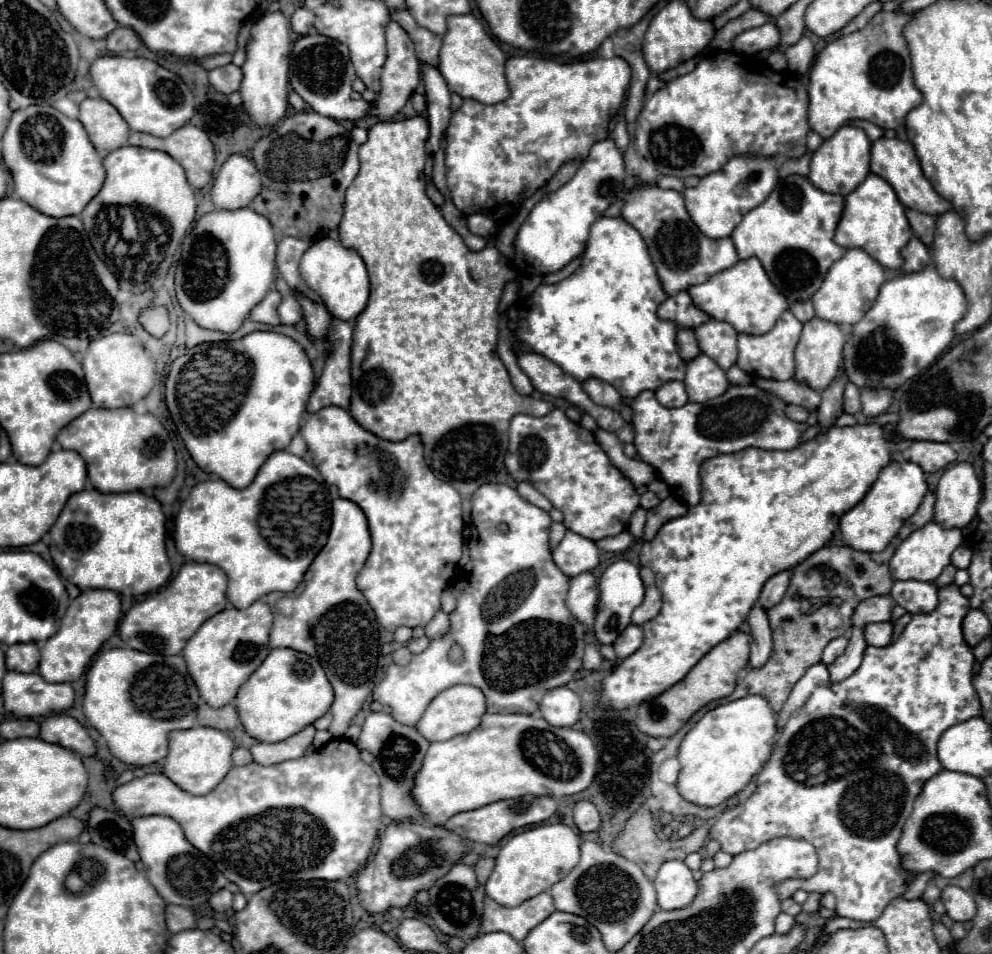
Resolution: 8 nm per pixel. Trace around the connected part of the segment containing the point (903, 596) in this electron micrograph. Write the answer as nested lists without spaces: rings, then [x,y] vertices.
[[[899,580],[891,588],[891,598],[907,612],[931,612],[937,604],[937,588],[931,582]]]

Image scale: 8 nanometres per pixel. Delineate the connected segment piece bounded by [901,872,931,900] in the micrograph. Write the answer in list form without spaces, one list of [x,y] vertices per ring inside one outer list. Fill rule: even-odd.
[[[923,872],[919,876],[915,876],[915,880],[911,880],[905,888],[905,892],[901,894],[901,898],[907,898],[907,900],[915,900],[915,898],[921,898],[923,896],[923,890],[925,890],[925,884],[927,880],[931,878],[931,874]]]

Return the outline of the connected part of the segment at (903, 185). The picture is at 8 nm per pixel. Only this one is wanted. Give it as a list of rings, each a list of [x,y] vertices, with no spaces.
[[[879,138],[879,140],[875,140],[873,146],[871,146],[871,172],[885,178],[893,186],[901,204],[907,206],[907,208],[913,208],[913,210],[919,210],[919,212],[925,212],[925,214],[933,214],[933,216],[939,216],[939,214],[951,210],[951,204],[947,200],[943,200],[933,190],[931,182],[923,176],[921,164],[915,156],[911,142],[903,142],[899,138]]]

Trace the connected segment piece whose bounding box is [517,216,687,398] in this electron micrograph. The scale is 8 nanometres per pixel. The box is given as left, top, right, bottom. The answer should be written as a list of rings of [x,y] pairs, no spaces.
[[[599,216],[599,220],[595,220],[595,224],[591,226],[589,244],[587,244],[587,250],[585,250],[585,254],[583,254],[581,266],[579,266],[569,278],[561,280],[559,284],[551,284],[551,286],[549,286],[549,284],[541,284],[541,286],[533,292],[533,296],[531,296],[529,300],[521,302],[521,306],[519,306],[521,324],[519,324],[519,330],[517,330],[517,340],[519,340],[521,344],[525,342],[523,350],[531,350],[531,352],[543,354],[545,358],[549,358],[551,362],[555,362],[563,372],[567,372],[569,376],[573,376],[573,378],[579,380],[579,382],[583,382],[583,380],[595,376],[595,378],[599,378],[599,380],[609,382],[623,398],[635,398],[635,396],[637,396],[639,392],[643,392],[643,390],[657,390],[657,388],[663,384],[663,380],[667,380],[667,382],[669,382],[669,380],[683,380],[683,372],[685,372],[687,362],[685,362],[685,360],[679,356],[679,352],[677,352],[677,344],[675,344],[677,328],[675,328],[675,324],[671,324],[669,320],[659,320],[659,318],[657,318],[657,308],[659,308],[659,304],[661,304],[665,298],[667,298],[667,294],[663,292],[663,286],[659,284],[659,276],[657,276],[655,266],[653,266],[653,262],[651,262],[651,256],[649,256],[649,252],[647,252],[647,244],[645,244],[645,240],[639,236],[639,232],[637,232],[631,224],[627,224],[621,216]]]

